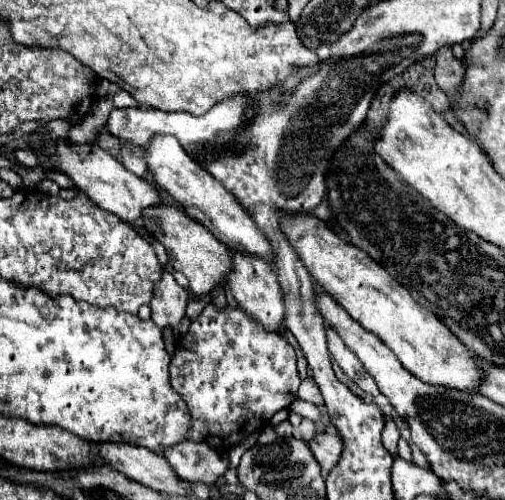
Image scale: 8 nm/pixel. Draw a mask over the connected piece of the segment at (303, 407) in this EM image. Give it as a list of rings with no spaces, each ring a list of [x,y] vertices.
[[[297,400],[289,406],[289,414],[296,413],[305,418],[312,420],[313,422],[319,421],[321,419],[320,412],[315,407],[315,405],[306,402]]]

